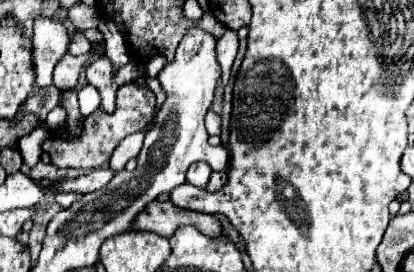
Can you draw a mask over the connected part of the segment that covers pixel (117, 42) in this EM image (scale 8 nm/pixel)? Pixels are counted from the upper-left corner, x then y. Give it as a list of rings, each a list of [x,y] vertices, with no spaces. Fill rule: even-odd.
[[[100,19],[98,29],[100,29],[100,33],[104,35],[106,57],[108,57],[108,59],[112,59],[110,63],[112,63],[116,69],[118,69],[118,67],[122,69],[122,67],[130,61],[130,53],[128,53],[126,45],[124,45],[122,35],[118,33],[116,25],[114,25],[112,21],[108,21],[108,19]]]

